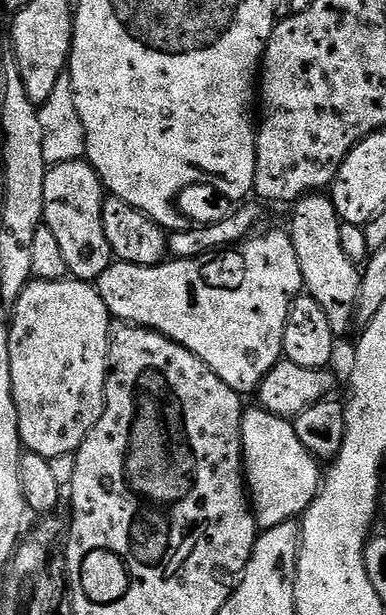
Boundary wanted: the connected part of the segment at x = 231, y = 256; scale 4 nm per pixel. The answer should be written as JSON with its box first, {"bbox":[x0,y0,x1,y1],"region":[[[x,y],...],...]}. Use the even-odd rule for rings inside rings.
{"bbox":[97,230,304,393],"region":[[[283,230],[267,231],[264,235],[258,235],[248,237],[238,245],[232,246],[222,253],[212,254],[210,257],[200,257],[198,259],[172,258],[170,261],[160,263],[158,267],[138,267],[132,263],[112,262],[111,267],[105,269],[105,273],[101,273],[101,277],[97,281],[101,301],[105,301],[112,320],[123,325],[144,327],[146,331],[156,331],[159,335],[164,335],[166,339],[173,340],[177,345],[181,345],[186,351],[197,356],[225,385],[229,385],[240,393],[254,392],[260,381],[283,359],[283,338],[285,337],[285,325],[289,317],[291,302],[304,290],[301,265],[297,265],[297,249],[293,249],[290,234]]]}

